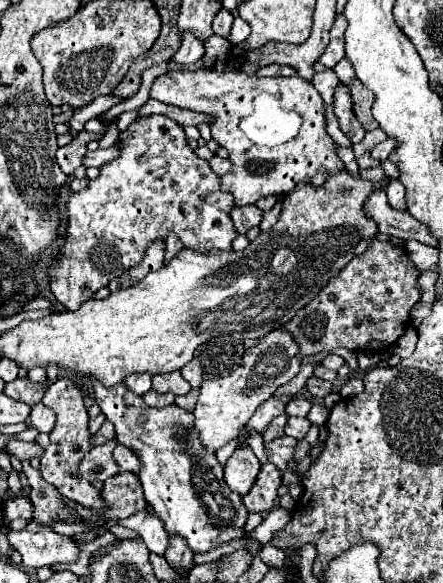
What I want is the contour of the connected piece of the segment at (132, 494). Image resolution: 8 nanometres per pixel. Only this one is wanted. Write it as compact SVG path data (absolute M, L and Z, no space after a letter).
M117 473L117 477L111 477L105 481L101 495L105 499L109 507L109 511L103 513L103 517L111 523L111 521L119 521L125 519L129 515L133 515L135 511L145 509L145 497L141 493L141 483L137 479L137 475L133 473Z

